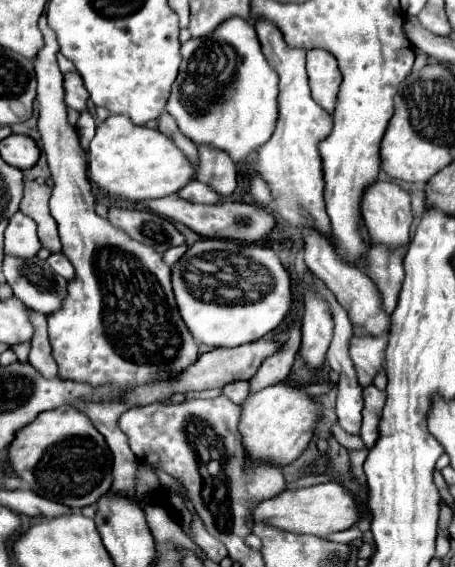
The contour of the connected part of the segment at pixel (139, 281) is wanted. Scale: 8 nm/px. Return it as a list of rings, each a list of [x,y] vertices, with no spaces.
[[[45,16],[39,18],[39,30],[45,38],[45,46],[35,58],[39,132],[55,182],[49,208],[59,226],[63,254],[75,266],[75,280],[69,282],[69,294],[61,310],[47,318],[49,340],[53,348],[53,358],[59,366],[59,376],[73,382],[89,382],[89,386],[111,384],[115,390],[129,390],[129,386],[141,386],[141,382],[173,378],[173,374],[181,374],[181,370],[187,370],[189,366],[193,366],[193,362],[197,362],[197,358],[201,356],[201,344],[193,338],[193,334],[189,334],[189,328],[185,326],[177,310],[171,288],[171,268],[161,260],[161,254],[155,252],[151,246],[131,240],[123,230],[113,228],[109,220],[95,214],[95,198],[91,194],[91,184],[85,178],[87,154],[79,146],[79,136],[75,128],[67,122],[67,110],[63,102],[63,74],[55,58],[59,44],[53,30],[45,22]]]

